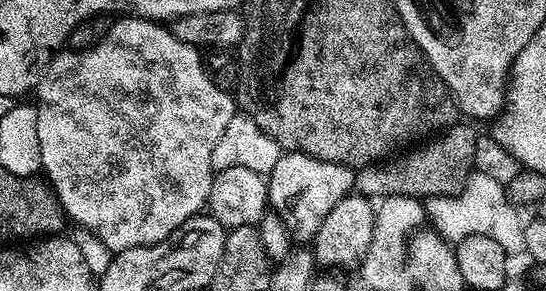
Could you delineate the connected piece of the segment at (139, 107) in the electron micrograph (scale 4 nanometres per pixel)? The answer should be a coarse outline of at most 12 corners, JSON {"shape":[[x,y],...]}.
{"shape":[[128,16],[38,80],[65,216],[111,254],[207,208],[236,112]]}

